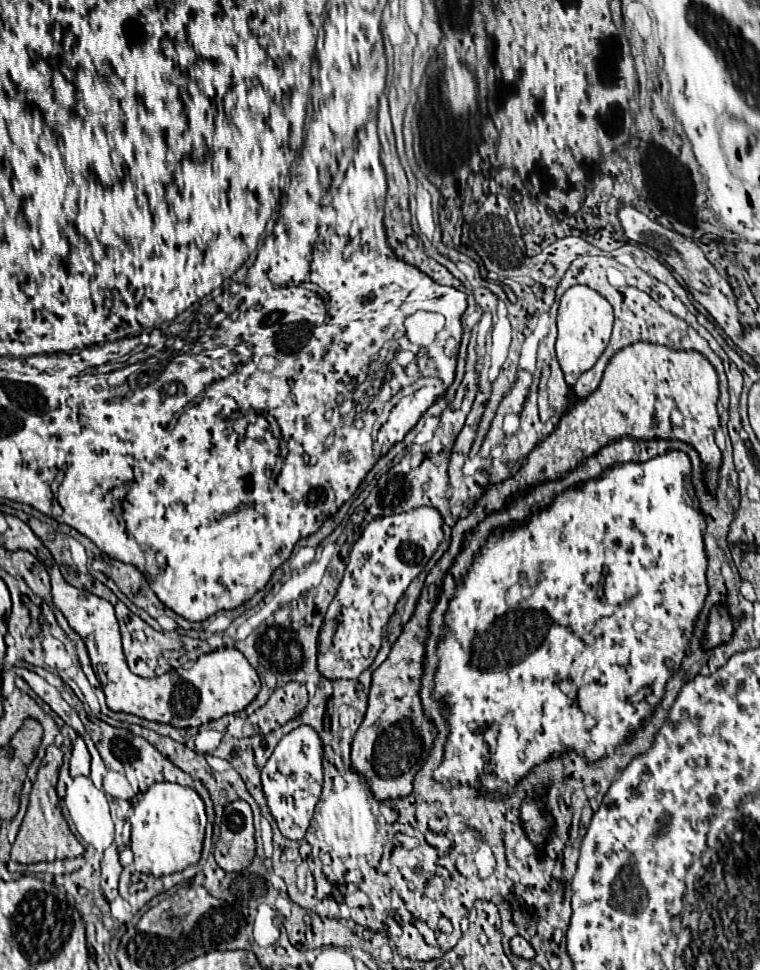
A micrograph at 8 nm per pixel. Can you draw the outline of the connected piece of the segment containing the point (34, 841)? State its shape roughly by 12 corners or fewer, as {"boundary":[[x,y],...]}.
{"boundary":[[47,747],[29,809],[11,847],[17,863],[55,861],[85,849],[69,831],[56,786],[63,753]]}

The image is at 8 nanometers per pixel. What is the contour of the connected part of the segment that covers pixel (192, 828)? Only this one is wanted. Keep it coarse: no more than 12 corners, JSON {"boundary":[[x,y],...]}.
{"boundary":[[155,783],[131,817],[135,869],[161,877],[201,859],[205,804]]}

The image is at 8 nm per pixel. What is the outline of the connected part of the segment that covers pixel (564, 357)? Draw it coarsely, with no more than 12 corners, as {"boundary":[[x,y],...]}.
{"boundary":[[587,285],[559,301],[557,361],[568,386],[605,351],[613,307]]}

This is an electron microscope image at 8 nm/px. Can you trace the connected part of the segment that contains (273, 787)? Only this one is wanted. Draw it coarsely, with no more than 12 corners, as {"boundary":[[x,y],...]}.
{"boundary":[[301,725],[261,769],[287,839],[303,839],[323,787],[323,743]]}

